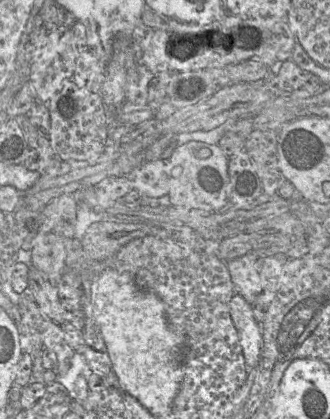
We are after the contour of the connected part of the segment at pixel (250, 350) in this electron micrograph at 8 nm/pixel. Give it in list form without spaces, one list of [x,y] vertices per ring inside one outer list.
[[[238,293],[231,298],[230,316],[239,335],[247,370],[252,369],[260,364],[261,324],[255,320],[252,306]]]

